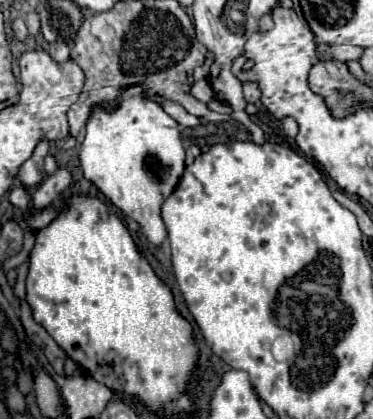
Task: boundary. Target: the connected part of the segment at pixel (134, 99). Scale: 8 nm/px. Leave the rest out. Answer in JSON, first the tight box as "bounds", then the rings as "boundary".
{"bounds":[80,86,184,246],"boundary":[[[132,86],[122,94],[116,112],[108,114],[104,110],[94,110],[86,126],[84,142],[80,144],[80,166],[86,180],[90,180],[118,210],[122,210],[122,214],[138,222],[150,246],[162,246],[166,238],[166,226],[160,216],[160,206],[174,192],[184,172],[184,146],[178,122],[168,116],[160,104],[142,96],[142,90],[138,86]]]}

